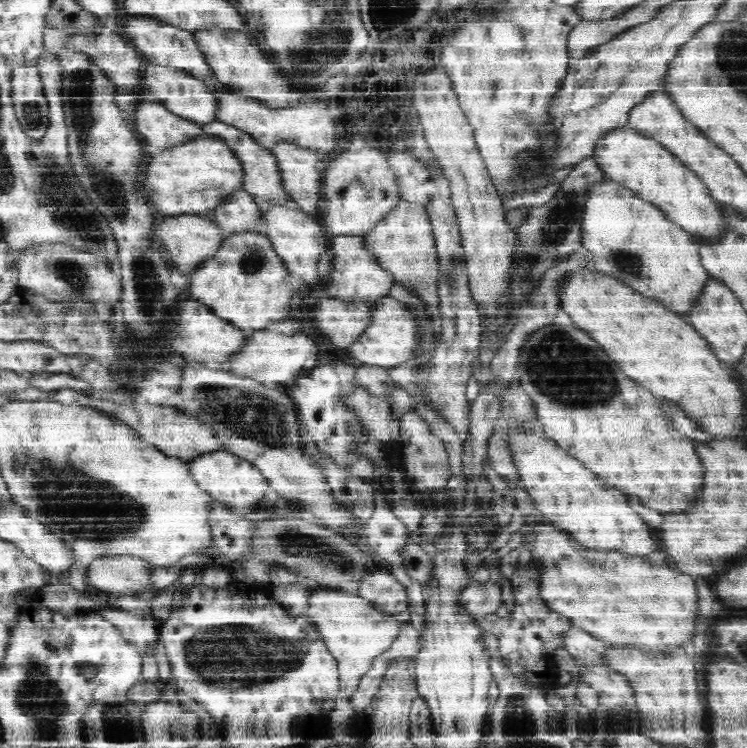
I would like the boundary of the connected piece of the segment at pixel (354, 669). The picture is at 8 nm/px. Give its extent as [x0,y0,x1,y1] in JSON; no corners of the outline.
[310,587,406,728]

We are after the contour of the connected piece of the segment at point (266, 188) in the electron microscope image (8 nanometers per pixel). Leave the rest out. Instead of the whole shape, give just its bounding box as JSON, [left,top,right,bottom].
[204,120,294,212]

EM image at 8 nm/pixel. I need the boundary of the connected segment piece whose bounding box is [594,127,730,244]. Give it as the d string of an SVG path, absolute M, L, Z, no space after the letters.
M630 128L608 132L594 150L596 159L610 181L629 188L642 200L651 202L668 222L680 225L695 241L718 244L729 234L729 209L724 206L696 171L688 168L678 156L652 137Z

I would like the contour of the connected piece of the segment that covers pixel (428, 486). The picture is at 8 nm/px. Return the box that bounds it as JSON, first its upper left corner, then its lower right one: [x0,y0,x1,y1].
[399,410,454,495]

